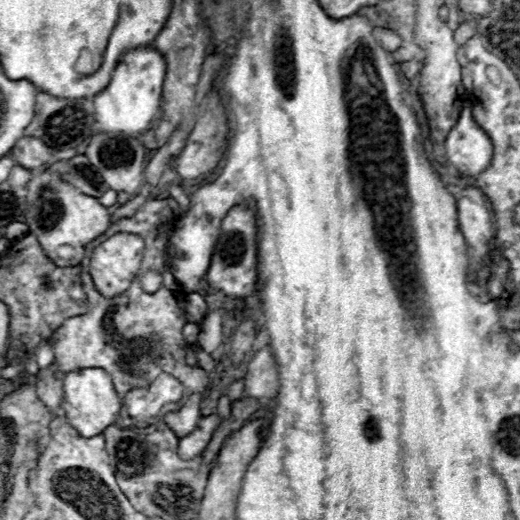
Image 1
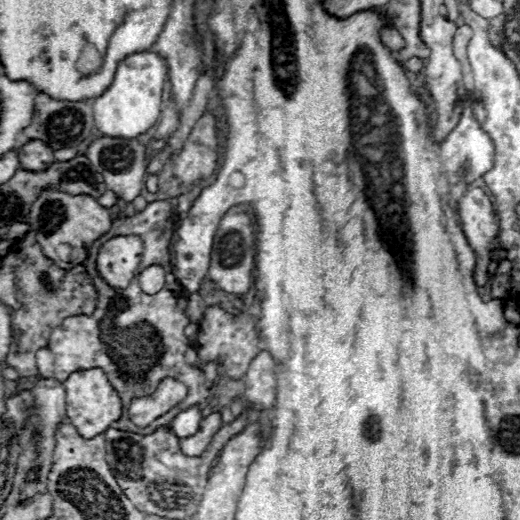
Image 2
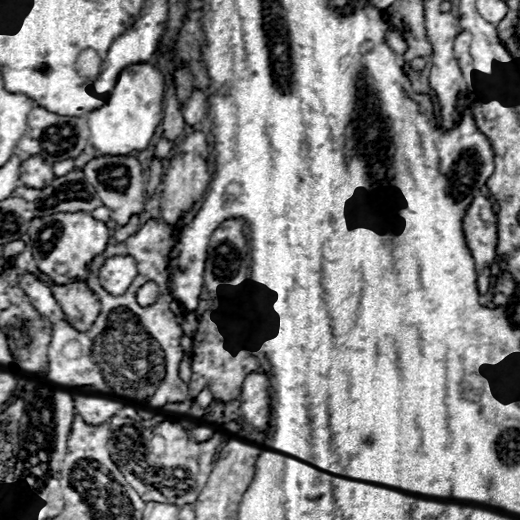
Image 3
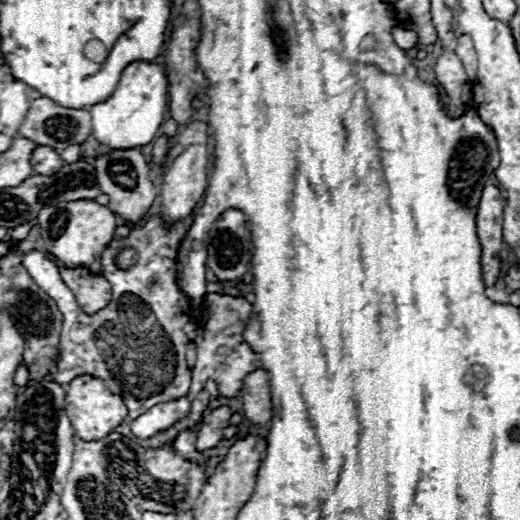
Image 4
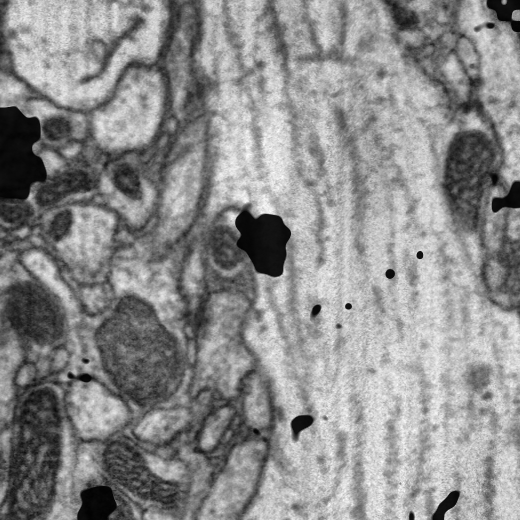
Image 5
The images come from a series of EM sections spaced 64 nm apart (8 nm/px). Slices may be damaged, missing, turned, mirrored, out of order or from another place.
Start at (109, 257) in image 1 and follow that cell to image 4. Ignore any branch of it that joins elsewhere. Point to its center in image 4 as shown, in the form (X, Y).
(127, 258)

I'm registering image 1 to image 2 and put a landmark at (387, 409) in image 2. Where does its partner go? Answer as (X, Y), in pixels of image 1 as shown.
(387, 409)

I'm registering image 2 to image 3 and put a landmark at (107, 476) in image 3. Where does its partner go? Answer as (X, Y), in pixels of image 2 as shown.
(103, 487)

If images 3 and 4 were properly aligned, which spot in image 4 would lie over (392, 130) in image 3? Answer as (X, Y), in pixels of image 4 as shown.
(394, 124)

